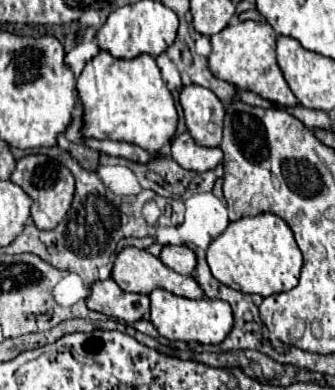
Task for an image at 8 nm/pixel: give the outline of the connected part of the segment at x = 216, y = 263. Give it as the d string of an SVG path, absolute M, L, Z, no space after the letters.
M261 213L229 223L229 227L209 245L207 263L213 277L223 285L243 293L269 297L273 293L289 291L299 283L303 257L287 223L273 213Z

